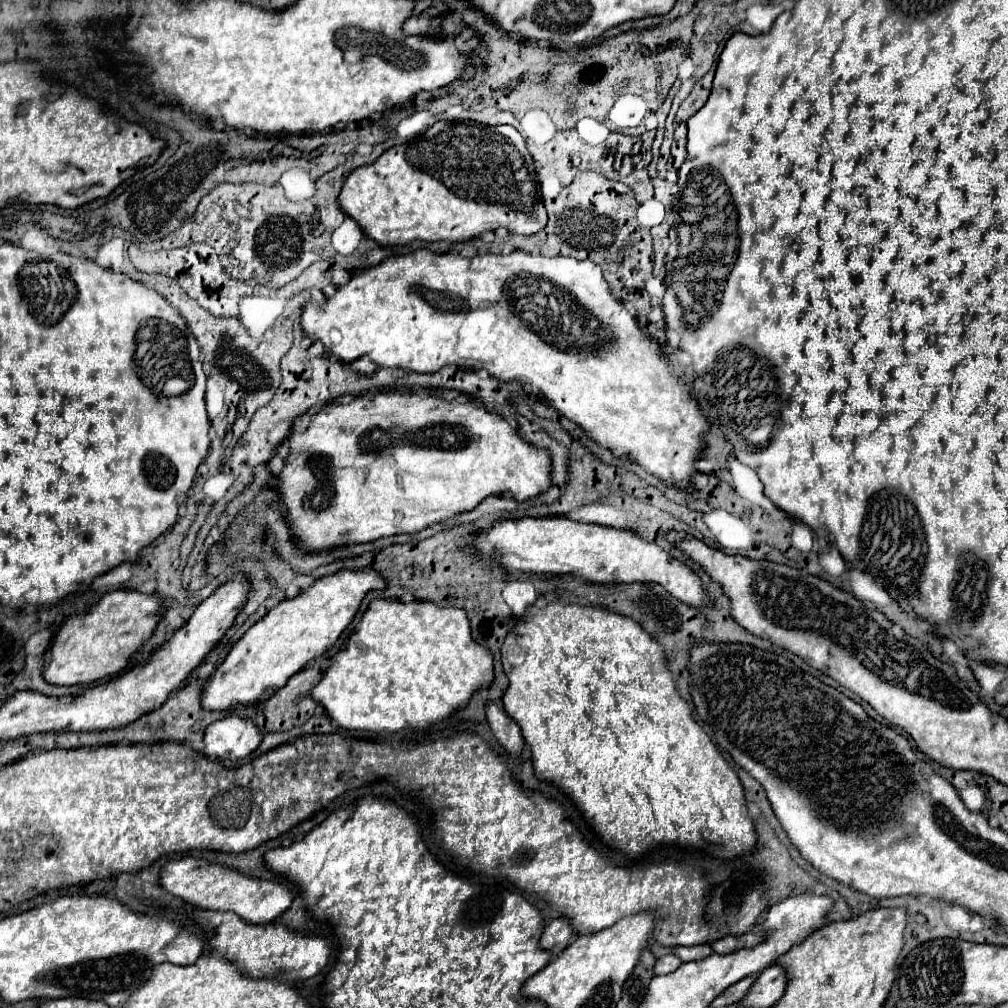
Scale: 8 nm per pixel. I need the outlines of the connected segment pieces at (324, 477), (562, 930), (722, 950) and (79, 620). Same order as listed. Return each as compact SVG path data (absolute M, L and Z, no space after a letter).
M377 394L373 398L353 398L349 404L337 404L337 406L327 406L319 410L307 428L307 432L297 434L295 430L289 436L289 446L291 454L285 460L285 466L281 474L277 476L279 480L279 496L283 492L283 500L279 500L279 506L283 508L283 514L287 518L287 524L291 528L291 534L295 542L303 542L303 548L309 552L319 552L319 550L331 550L347 544L361 544L361 542L373 542L383 536L393 536L393 534L403 534L403 532L419 532L425 526L433 522L447 520L451 516L457 516L461 512L473 510L477 504L481 504L487 496L503 496L507 492L513 494L517 502L529 500L537 496L539 492L545 492L551 486L551 456L545 450L539 450L531 444L527 444L519 432L499 414L487 412L481 406L475 404L457 404L457 402L443 402L435 396L427 394Z
M555 918L545 926L541 940L539 940L539 946L543 950L547 950L549 954L559 956L567 948L567 944L573 940L573 936L575 934L573 934L569 920L567 918Z
M725 936L725 938L717 940L717 942L713 942L713 950L717 954L731 954L733 950L739 950L743 946L745 946L743 936Z
M115 590L105 594L99 604L85 616L71 616L55 632L49 646L49 662L43 676L49 684L71 686L89 684L125 670L133 654L155 634L161 622L163 604L157 594L141 594L135 590Z

